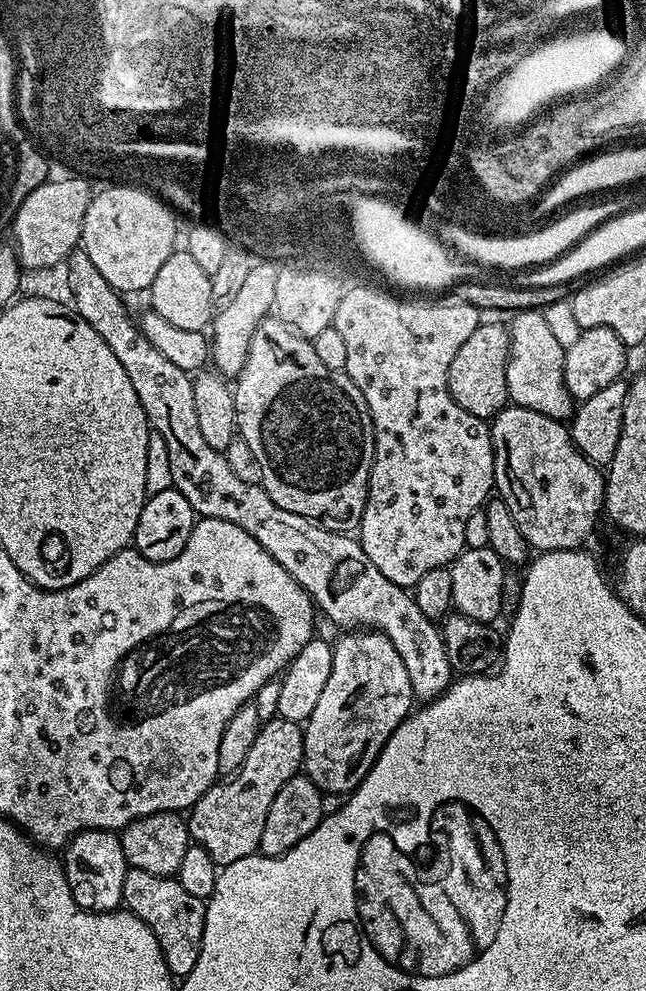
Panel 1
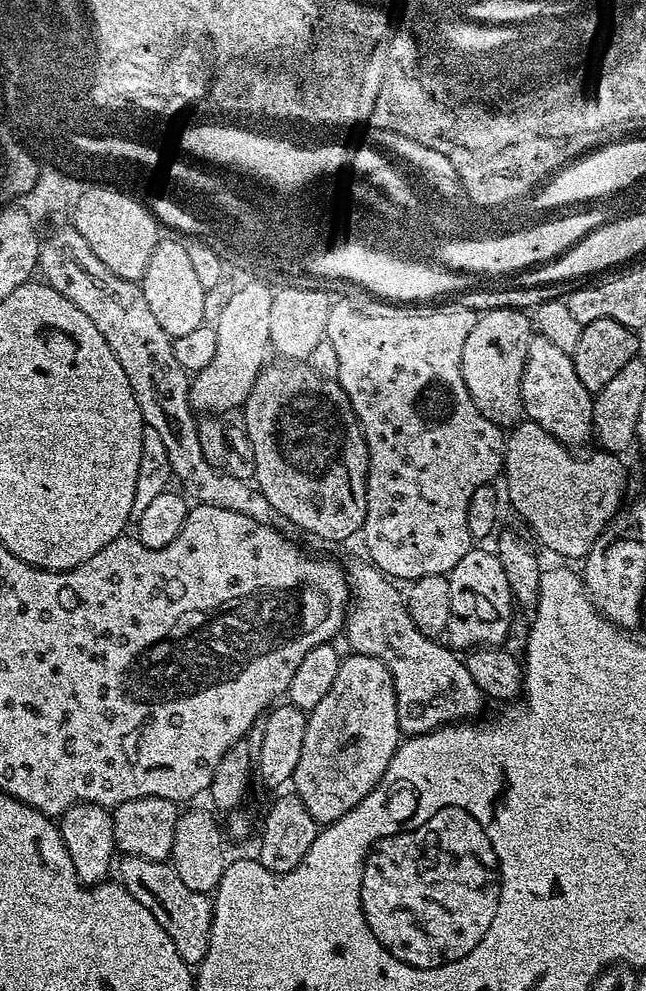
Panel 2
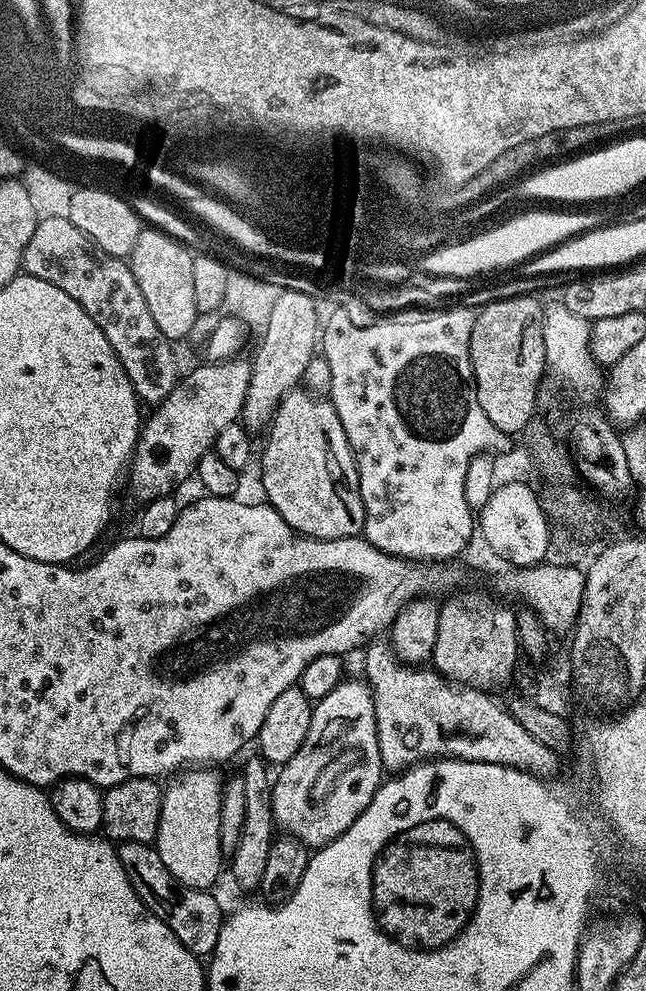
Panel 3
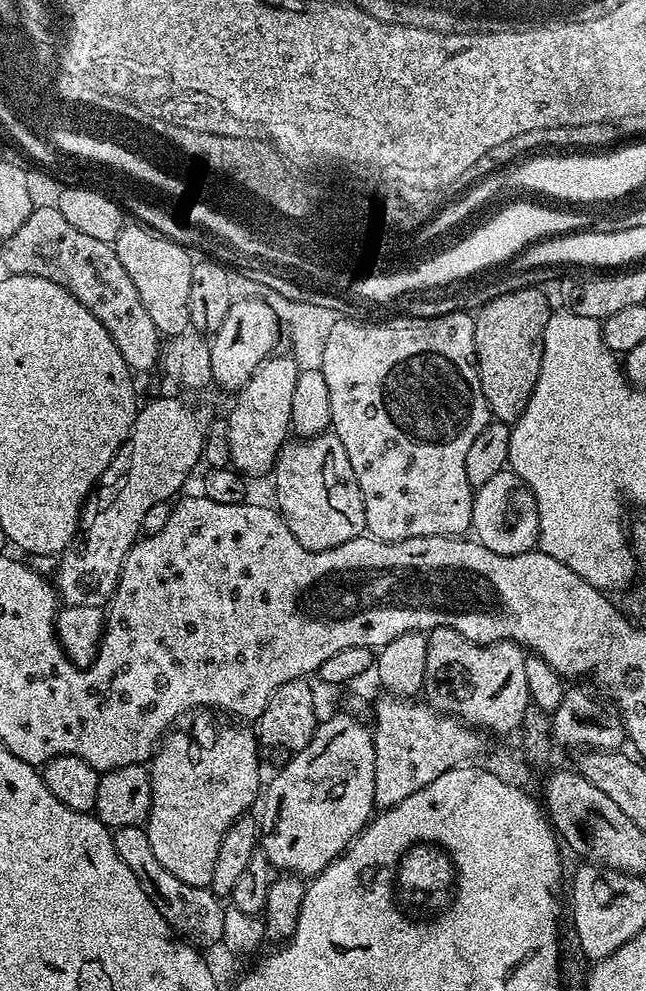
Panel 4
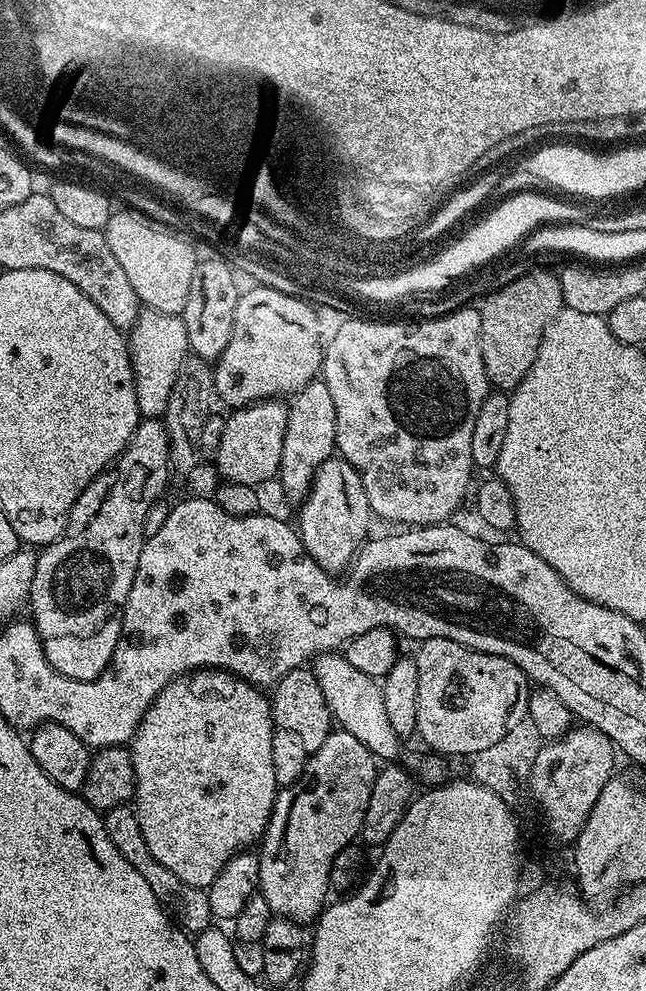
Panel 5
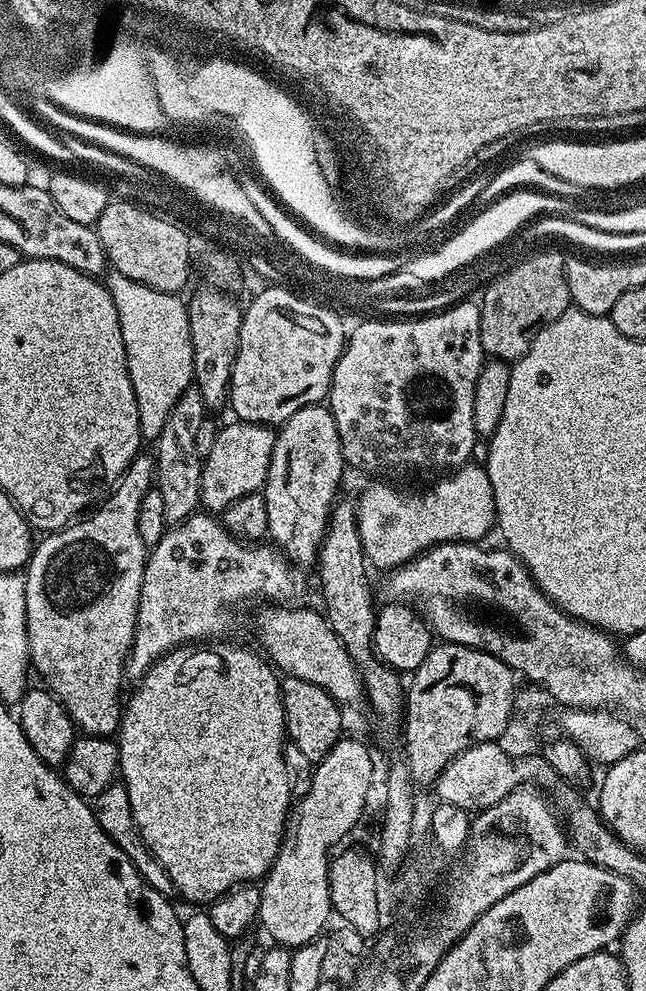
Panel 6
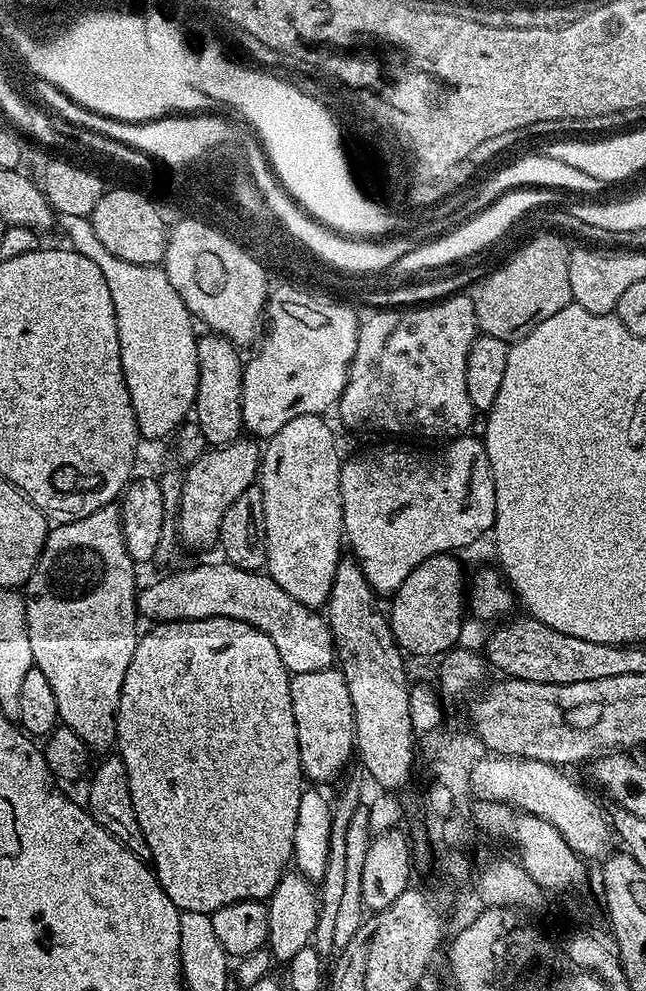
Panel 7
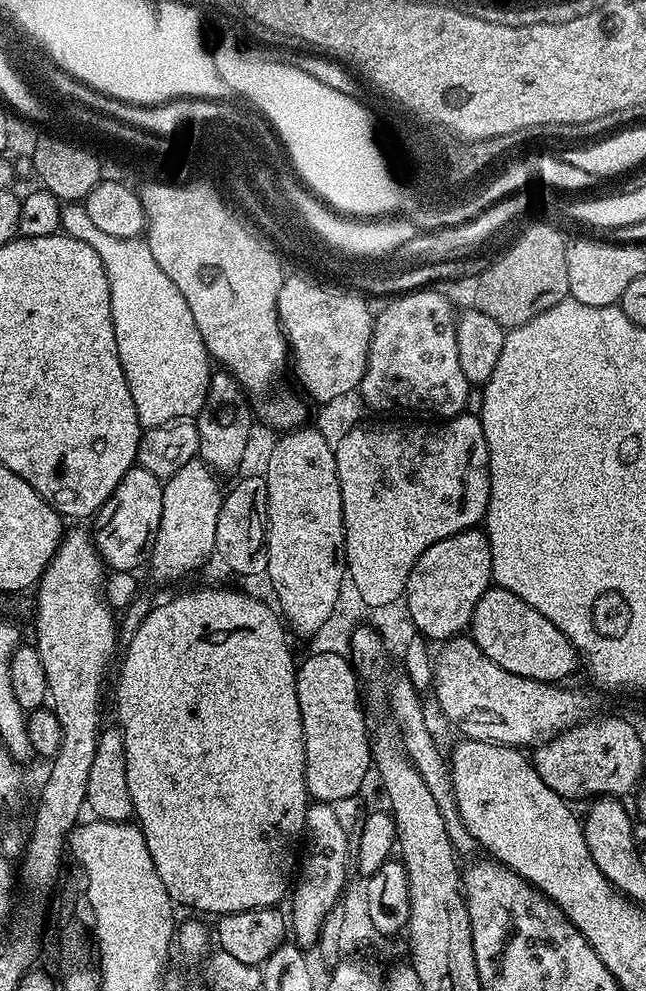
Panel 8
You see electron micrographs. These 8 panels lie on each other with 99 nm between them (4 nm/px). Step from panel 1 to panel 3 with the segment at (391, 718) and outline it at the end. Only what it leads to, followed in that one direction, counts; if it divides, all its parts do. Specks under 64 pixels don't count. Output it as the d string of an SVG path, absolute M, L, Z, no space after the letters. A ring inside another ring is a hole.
M341 679L339 686L330 690L330 694L315 701L306 742L302 742L298 754L294 754L290 762L279 765L277 772L280 773L276 772L272 780L275 827L312 850L334 842L334 838L338 838L358 819L362 810L370 806L385 775L384 760L378 750L372 689L363 679L348 679Z

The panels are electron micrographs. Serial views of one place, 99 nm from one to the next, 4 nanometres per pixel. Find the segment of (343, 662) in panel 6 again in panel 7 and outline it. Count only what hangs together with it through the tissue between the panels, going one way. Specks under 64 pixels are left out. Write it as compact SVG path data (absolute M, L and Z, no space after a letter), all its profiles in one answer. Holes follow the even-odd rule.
M225 560L214 564L200 564L180 572L167 573L151 586L141 587L136 594L137 613L144 619L157 623L168 623L176 620L197 620L204 617L232 617L238 621L250 622L256 629L262 630L274 646L278 647L283 665L291 675L309 673L313 670L326 669L335 661L335 644L327 621L315 609L302 606L290 597L267 573L247 571L236 567Z

